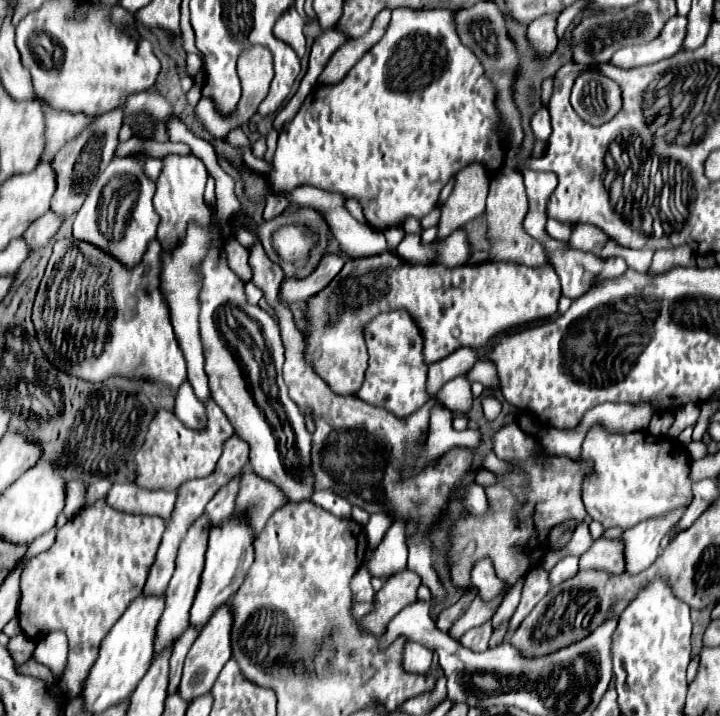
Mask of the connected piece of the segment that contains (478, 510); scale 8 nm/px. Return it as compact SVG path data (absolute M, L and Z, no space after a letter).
M470 484L466 494L464 494L464 504L468 508L470 514L474 516L482 516L482 512L486 512L488 508L488 498L486 498L486 490L480 484Z

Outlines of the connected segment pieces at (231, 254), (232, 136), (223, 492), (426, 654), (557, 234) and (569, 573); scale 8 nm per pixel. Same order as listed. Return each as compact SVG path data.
M228 240L226 242L226 256L228 256L228 266L246 282L252 278L250 266L248 266L248 252L242 244L238 244L236 240Z
M241 128L232 130L227 135L226 141L235 147L250 147L248 137Z
M232 480L224 488L220 488L216 496L208 502L204 516L208 516L210 528L214 528L216 524L222 524L224 520L228 520L228 516L232 516L236 494L238 494L238 480Z
M408 640L404 646L404 662L402 664L404 664L406 672L426 674L430 670L430 664L432 664L432 650Z
M548 220L548 234L556 240L568 240L572 236L574 224L560 224L558 220Z
M566 556L566 558L562 558L562 560L550 570L548 580L550 580L552 586L556 586L556 584L562 584L564 580L572 578L576 572L578 572L578 558L576 558L576 556Z

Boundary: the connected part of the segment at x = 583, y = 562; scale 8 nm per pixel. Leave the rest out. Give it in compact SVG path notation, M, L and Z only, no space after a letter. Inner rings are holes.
M598 538L594 544L580 556L580 570L604 570L608 574L624 572L624 554L622 542Z

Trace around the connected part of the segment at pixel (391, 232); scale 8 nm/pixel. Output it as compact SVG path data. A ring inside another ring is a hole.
M395 226L394 228L387 228L384 230L384 235L389 248L395 251L396 247L403 239L404 234L405 232L402 226Z

